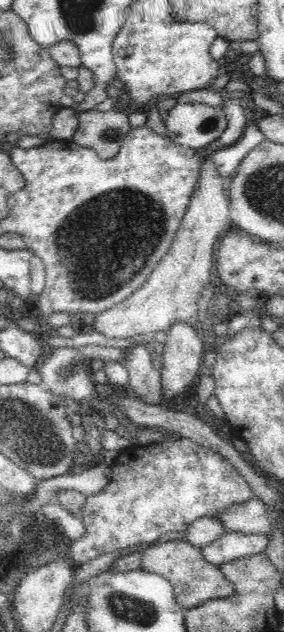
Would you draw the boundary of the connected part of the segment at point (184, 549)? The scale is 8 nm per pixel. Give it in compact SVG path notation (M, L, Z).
M187 541L156 542L144 547L139 568L167 579L174 588L177 604L186 610L198 607L210 599L228 597L235 592L235 585L226 579L219 566L206 562L201 548Z

